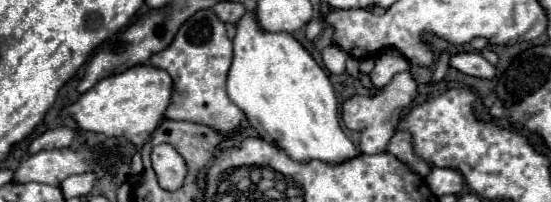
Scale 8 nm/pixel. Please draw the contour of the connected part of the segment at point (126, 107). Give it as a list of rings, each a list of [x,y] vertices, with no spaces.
[[[144,63],[124,73],[110,75],[98,81],[90,91],[80,95],[78,101],[66,109],[66,113],[72,115],[80,129],[84,131],[102,133],[108,137],[126,137],[132,145],[136,145],[136,153],[132,155],[130,163],[130,175],[140,175],[142,173],[140,149],[146,143],[146,139],[154,133],[158,123],[164,119],[172,93],[174,93],[172,77],[164,69]]]

